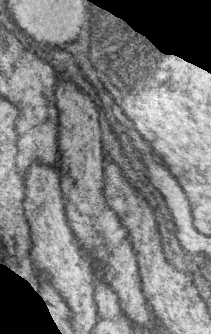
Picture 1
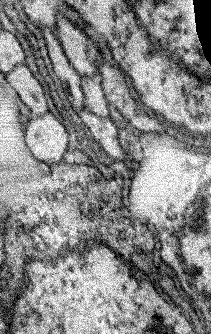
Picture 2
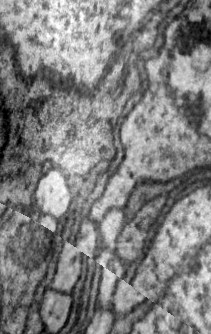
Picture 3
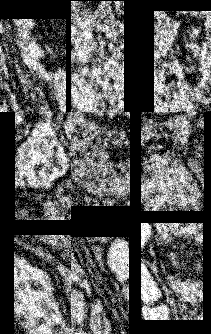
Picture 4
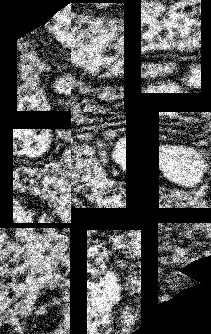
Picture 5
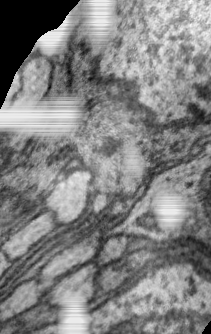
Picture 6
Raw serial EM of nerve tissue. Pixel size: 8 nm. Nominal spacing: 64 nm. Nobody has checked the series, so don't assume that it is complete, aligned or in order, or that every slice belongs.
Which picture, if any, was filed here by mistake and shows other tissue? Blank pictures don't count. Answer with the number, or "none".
1

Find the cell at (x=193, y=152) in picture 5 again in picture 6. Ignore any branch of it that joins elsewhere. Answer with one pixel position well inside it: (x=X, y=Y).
(x=68, y=197)

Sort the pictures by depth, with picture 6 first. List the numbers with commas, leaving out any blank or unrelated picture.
6, 3, 2, 4, 5

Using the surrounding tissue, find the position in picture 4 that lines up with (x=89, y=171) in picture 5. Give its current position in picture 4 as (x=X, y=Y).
(x=118, y=186)

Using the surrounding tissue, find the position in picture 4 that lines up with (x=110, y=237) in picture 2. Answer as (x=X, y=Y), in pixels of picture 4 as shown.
(x=81, y=121)

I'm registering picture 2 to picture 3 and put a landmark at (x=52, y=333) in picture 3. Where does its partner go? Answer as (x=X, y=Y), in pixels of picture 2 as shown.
(x=8, y=34)

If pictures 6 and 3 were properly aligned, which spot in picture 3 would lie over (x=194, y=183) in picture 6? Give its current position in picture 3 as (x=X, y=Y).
(x=168, y=112)

